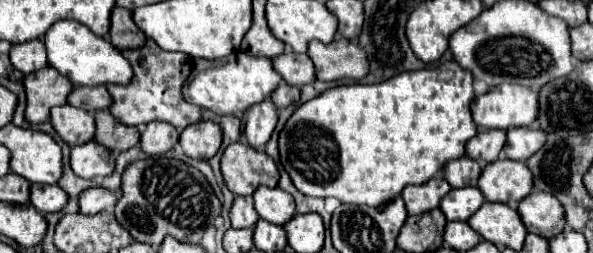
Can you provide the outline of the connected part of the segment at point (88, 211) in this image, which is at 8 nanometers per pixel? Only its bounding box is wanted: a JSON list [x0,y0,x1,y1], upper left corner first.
[78,188,116,216]

